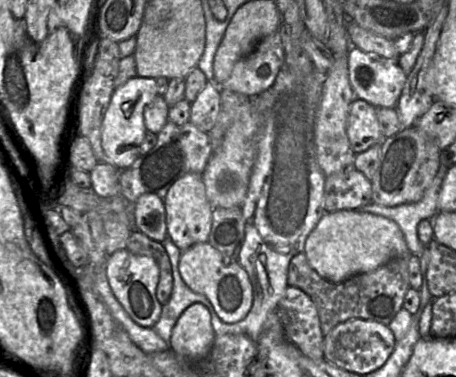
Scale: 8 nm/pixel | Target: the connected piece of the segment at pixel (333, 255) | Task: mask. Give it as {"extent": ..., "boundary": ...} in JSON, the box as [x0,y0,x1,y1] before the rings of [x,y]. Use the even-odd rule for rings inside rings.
{"extent":[303,210,411,283],"boundary":[[[357,210],[324,213],[307,236],[303,253],[317,274],[332,283],[341,283],[357,274],[371,272],[395,258],[409,259],[411,255],[394,221]]]}

